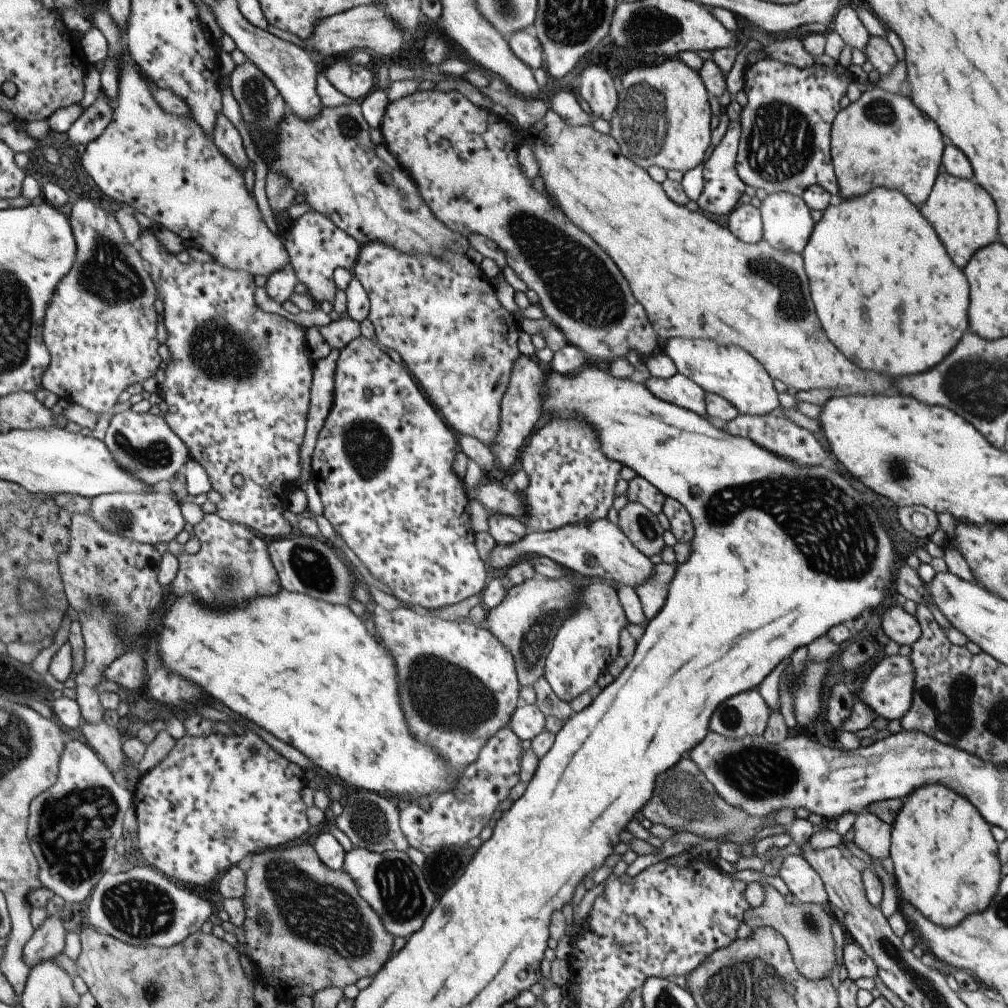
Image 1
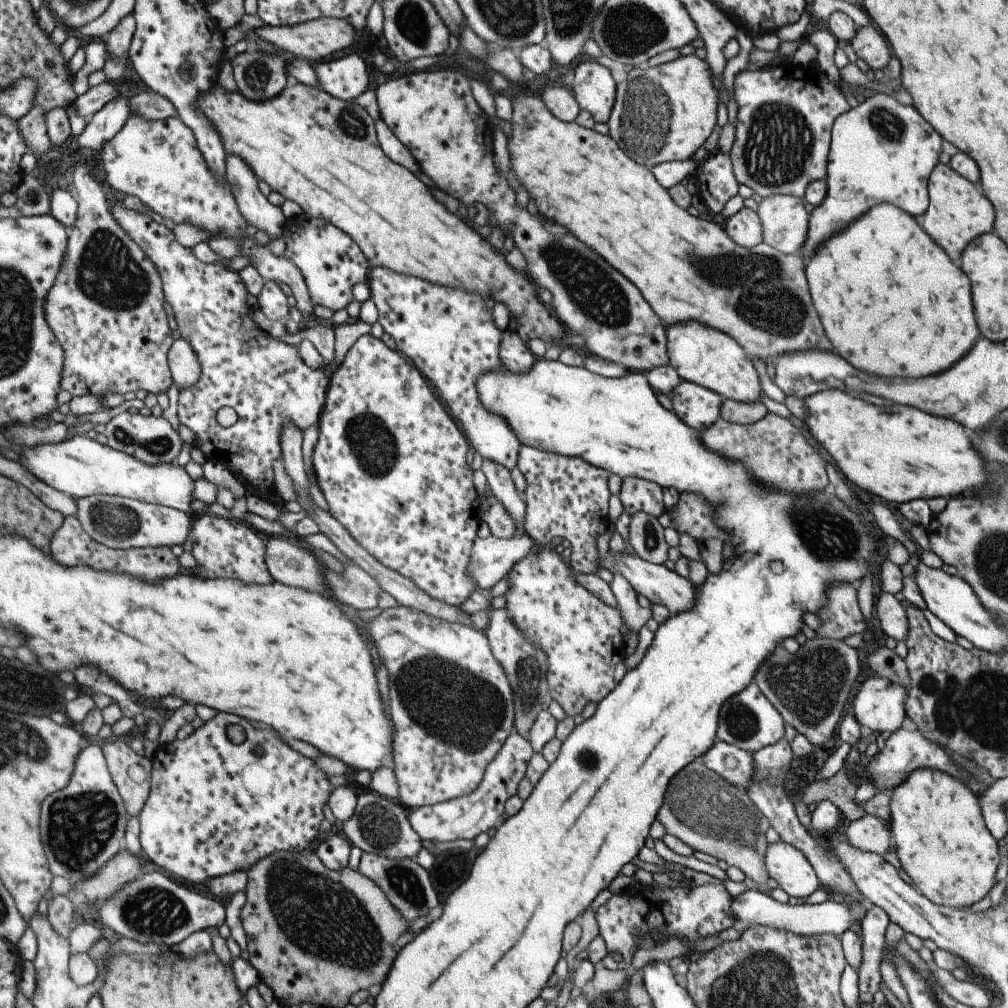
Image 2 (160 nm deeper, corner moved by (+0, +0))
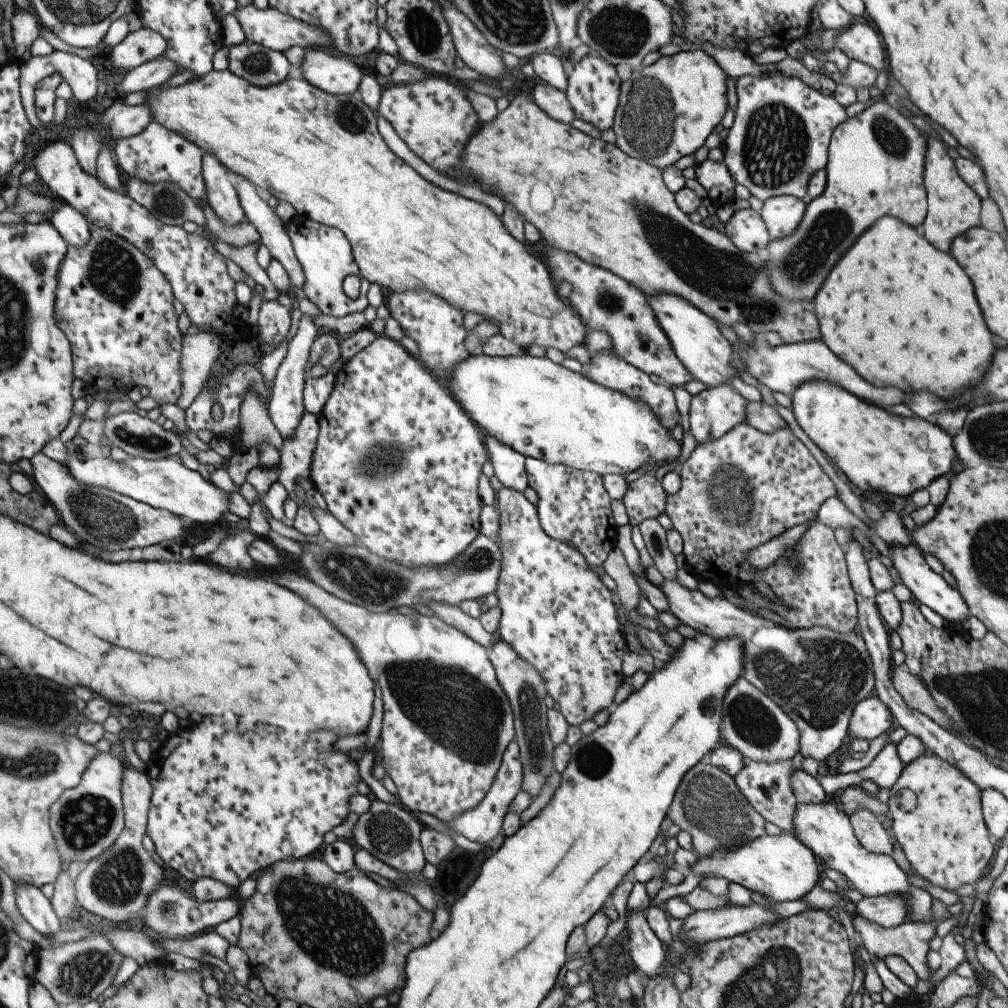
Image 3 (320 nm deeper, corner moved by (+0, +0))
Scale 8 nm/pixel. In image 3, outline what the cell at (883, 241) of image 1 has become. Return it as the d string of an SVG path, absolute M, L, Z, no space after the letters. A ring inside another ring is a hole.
M887 215L874 224L861 233L813 296L819 340L873 386L895 386L903 392L927 390L943 400L957 398L983 380L995 348L975 302L972 282L950 254L935 250L913 227Z

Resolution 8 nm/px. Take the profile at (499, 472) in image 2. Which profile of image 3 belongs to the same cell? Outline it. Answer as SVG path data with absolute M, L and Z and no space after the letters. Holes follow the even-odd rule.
M504 487L496 493L499 511L499 534L496 541L501 550L501 570L494 594L501 609L501 618L494 635L505 644L511 644L513 652L539 672L546 694L559 705L558 712L565 718L565 722L578 727L599 710L609 707L617 686L624 678L620 673L620 663L628 648L615 616L612 589L601 584L601 580L589 570L587 562L575 548L543 533L535 506L523 493Z

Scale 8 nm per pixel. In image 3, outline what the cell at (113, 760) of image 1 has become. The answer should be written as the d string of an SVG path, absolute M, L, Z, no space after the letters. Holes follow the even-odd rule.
M128 764L123 765L121 776L121 804L123 810L123 830L117 840L101 852L97 858L82 865L73 882L74 898L78 906L95 917L100 917L109 925L123 927L129 916L138 916L145 906L149 894L163 882L163 868L158 861L153 861L141 845L145 836L145 824L151 796L148 777L143 772L133 770Z

